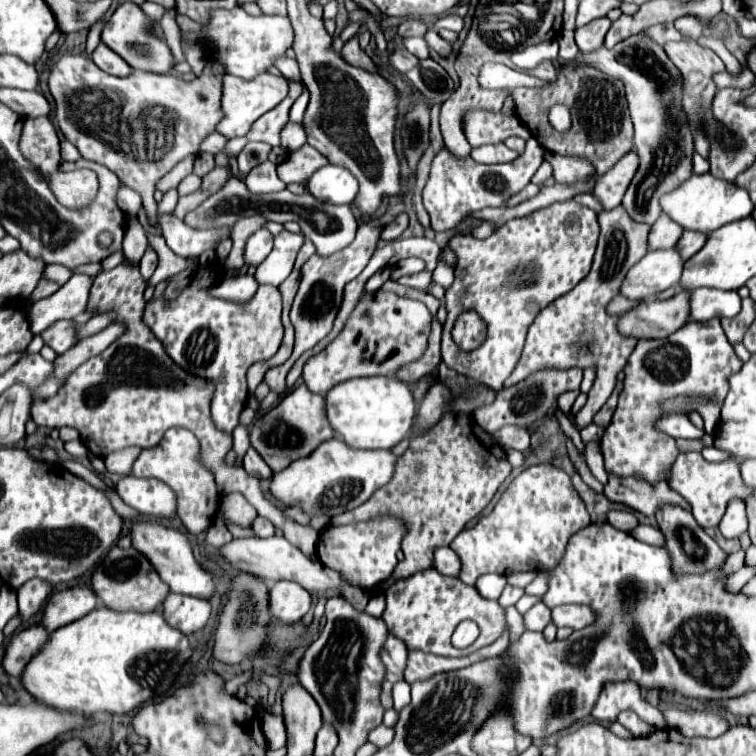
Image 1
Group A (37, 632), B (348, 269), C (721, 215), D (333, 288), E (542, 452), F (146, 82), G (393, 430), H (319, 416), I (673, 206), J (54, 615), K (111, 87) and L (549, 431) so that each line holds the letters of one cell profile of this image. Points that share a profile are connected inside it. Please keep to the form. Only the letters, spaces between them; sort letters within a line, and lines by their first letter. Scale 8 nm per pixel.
A
B D
C I
E L
F K
G
H
J

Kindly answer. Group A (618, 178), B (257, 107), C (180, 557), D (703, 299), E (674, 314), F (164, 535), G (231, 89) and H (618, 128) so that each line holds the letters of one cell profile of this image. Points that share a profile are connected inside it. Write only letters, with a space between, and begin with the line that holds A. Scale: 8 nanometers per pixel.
A
B G
C F
D
E
H

